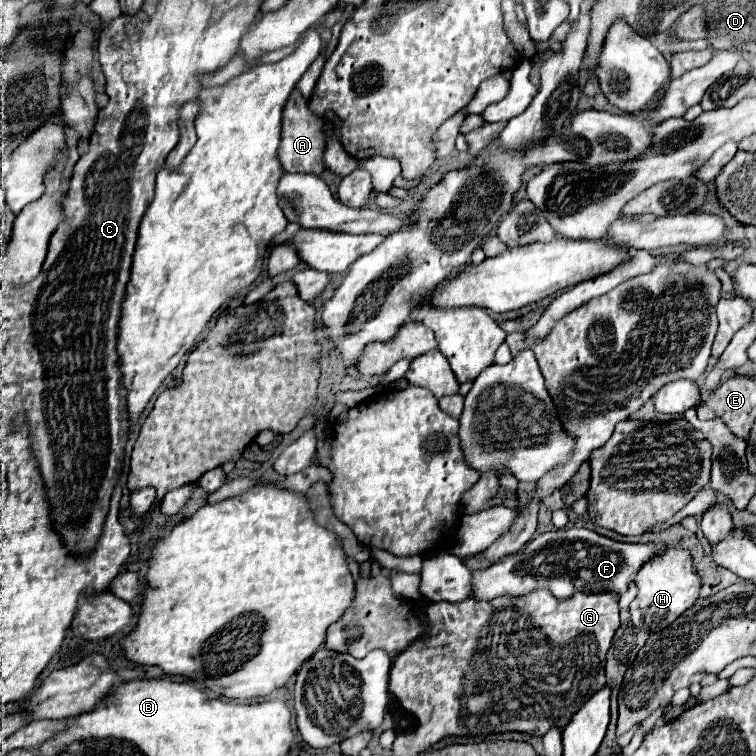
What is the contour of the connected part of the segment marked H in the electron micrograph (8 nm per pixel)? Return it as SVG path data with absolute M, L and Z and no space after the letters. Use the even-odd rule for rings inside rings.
M667 546L649 564L643 564L635 576L639 594L631 602L631 622L635 628L645 632L659 632L679 618L699 598L701 582L693 570L693 556L681 546Z

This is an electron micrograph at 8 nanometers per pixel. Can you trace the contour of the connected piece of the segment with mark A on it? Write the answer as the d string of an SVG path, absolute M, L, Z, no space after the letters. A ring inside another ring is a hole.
M295 88L293 96L289 96L289 104L285 104L285 116L281 120L281 148L279 148L279 156L281 156L281 168L285 168L285 172L309 172L309 174L323 174L323 126L321 120L309 110L307 100L303 98L303 94Z

